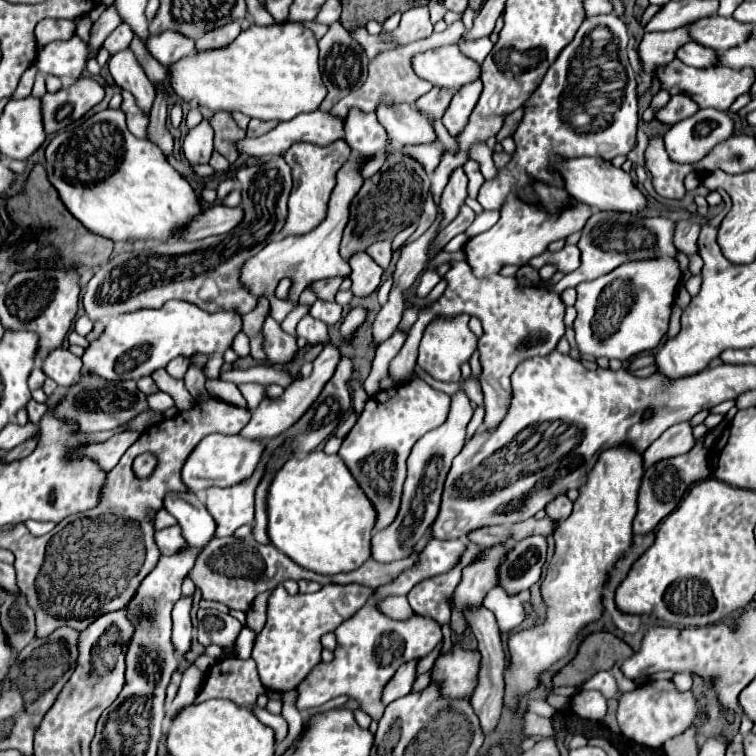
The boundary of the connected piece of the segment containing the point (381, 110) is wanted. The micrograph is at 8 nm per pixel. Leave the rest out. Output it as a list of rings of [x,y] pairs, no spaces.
[[[379,103],[375,109],[379,123],[387,129],[389,139],[395,147],[429,143],[435,139],[433,127],[417,115],[409,103]]]

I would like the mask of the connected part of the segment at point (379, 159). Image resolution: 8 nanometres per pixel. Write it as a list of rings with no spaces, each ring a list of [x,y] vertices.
[[[381,153],[381,155],[373,157],[371,161],[367,161],[367,163],[361,167],[361,177],[363,177],[363,179],[369,179],[373,173],[379,173],[385,161],[387,161],[387,153]]]

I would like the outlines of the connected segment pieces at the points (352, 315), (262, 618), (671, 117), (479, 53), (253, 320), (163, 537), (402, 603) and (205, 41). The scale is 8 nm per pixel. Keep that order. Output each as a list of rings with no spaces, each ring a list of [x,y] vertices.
[[[357,307],[357,309],[351,309],[349,311],[349,315],[343,319],[343,323],[341,323],[341,335],[345,337],[345,339],[349,339],[353,333],[355,333],[355,329],[365,321],[365,309],[361,309],[361,307]]]
[[[271,591],[259,593],[259,597],[255,597],[255,603],[251,605],[251,611],[245,611],[245,615],[247,615],[247,627],[249,627],[255,635],[259,635],[259,631],[265,627],[269,595],[271,595]]]
[[[681,93],[681,95],[673,95],[671,97],[671,101],[657,113],[657,119],[663,125],[671,127],[671,125],[675,125],[675,123],[679,123],[679,121],[695,115],[695,111],[699,111],[697,103],[691,97],[687,97],[687,95]]]
[[[483,37],[483,39],[479,39],[479,41],[475,41],[473,45],[469,43],[469,41],[461,41],[459,43],[459,49],[465,53],[465,55],[469,55],[471,59],[475,59],[475,61],[483,61],[489,53],[491,53],[491,49],[493,49],[493,43],[491,43],[491,39],[489,37]]]
[[[259,299],[257,307],[243,317],[243,333],[251,341],[251,349],[255,353],[255,360],[258,365],[265,365],[267,362],[267,356],[261,351],[261,343],[263,343],[261,325],[263,325],[263,319],[265,319],[267,313],[269,313],[269,301],[267,299]]]
[[[179,525],[157,531],[155,541],[159,543],[163,555],[173,555],[175,551],[183,551],[183,547],[189,547],[187,539],[183,539],[183,531],[179,531]]]
[[[389,595],[385,599],[379,599],[377,609],[394,620],[406,620],[413,615],[413,609],[411,609],[407,597],[403,597],[403,595]]]
[[[237,21],[227,23],[225,27],[219,27],[201,35],[195,41],[195,51],[211,51],[215,47],[225,47],[227,43],[233,43],[239,33],[241,33],[241,25]]]

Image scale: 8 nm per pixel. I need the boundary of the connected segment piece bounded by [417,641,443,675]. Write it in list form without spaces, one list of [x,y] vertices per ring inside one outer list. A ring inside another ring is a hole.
[[[443,641],[437,645],[437,647],[429,653],[426,657],[420,659],[417,664],[417,675],[421,675],[429,671],[433,667],[435,659],[439,656],[440,649],[442,648]]]

